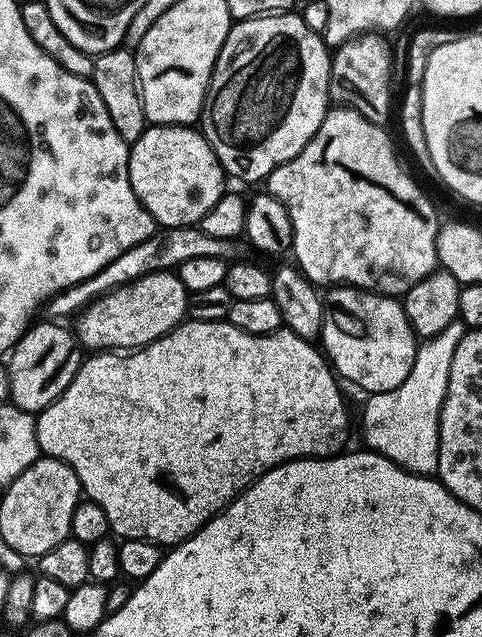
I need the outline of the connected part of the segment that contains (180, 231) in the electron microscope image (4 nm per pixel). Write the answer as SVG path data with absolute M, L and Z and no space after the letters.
M188 226L186 228L160 227L145 242L141 242L140 244L135 244L129 250L125 250L125 254L121 254L117 258L113 258L113 262L109 262L109 266L105 266L104 268L102 268L100 270L100 272L98 272L97 274L93 274L89 278L85 278L84 280L82 280L81 282L77 282L73 286L69 286L68 288L65 289L65 291L58 292L58 294L56 294L56 296L51 297L51 299L48 300L45 305L45 312L48 312L48 314L51 315L48 317L51 317L51 318L63 318L63 317L59 317L59 316L67 316L70 314L70 312L75 312L75 311L76 311L75 313L78 313L80 310L86 308L87 305L90 304L92 300L102 296L103 293L105 293L105 292L110 292L112 288L120 288L121 285L129 283L130 280L136 280L137 278L141 278L145 274L153 274L154 272L169 272L169 271L178 269L179 264L181 262L189 262L189 258L235 258L235 257L238 257L240 255L240 253L238 254L239 248L237 245L238 245L238 243L236 243L235 240L222 240L221 238L213 238L209 234L205 234L204 232L202 232L199 229L199 227L197 227L197 226Z

